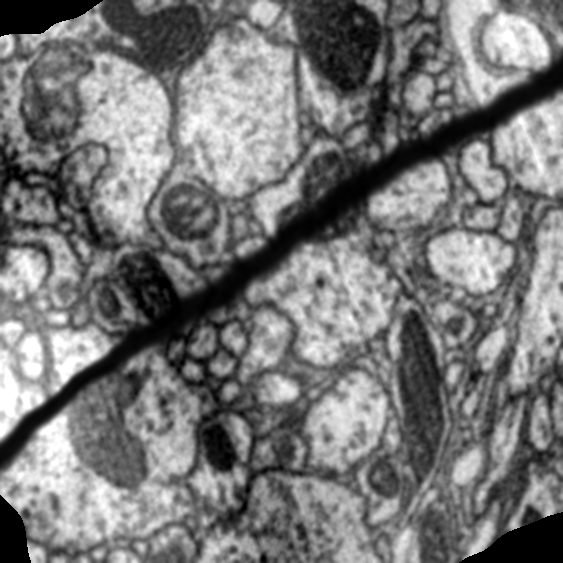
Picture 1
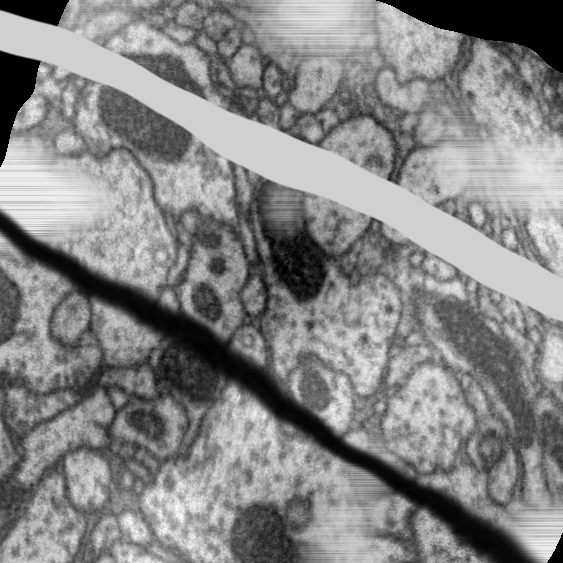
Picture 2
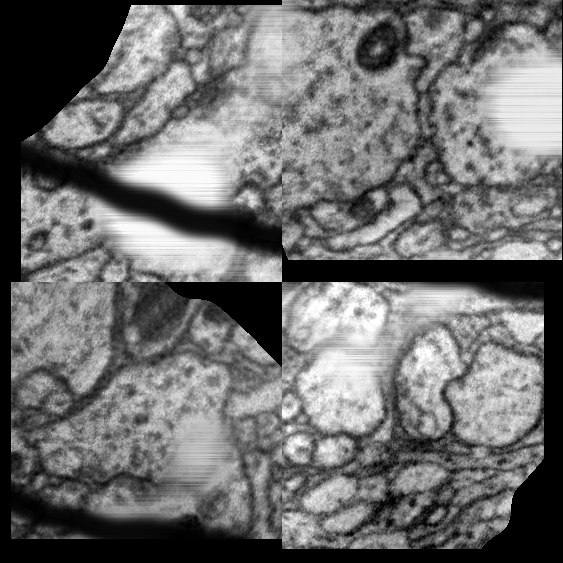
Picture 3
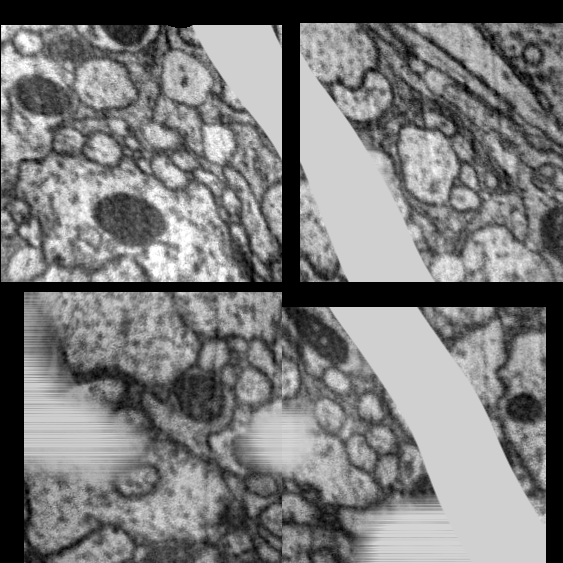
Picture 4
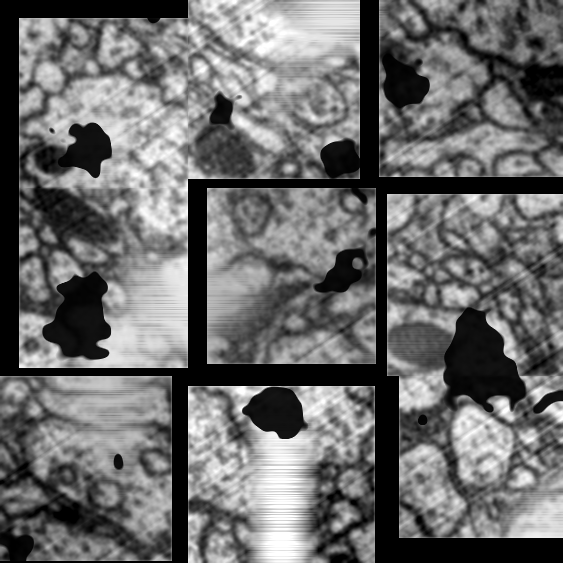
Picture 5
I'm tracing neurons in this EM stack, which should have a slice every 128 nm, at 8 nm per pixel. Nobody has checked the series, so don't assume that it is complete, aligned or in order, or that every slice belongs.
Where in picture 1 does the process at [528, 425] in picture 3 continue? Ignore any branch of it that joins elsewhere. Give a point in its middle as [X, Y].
[541, 141]

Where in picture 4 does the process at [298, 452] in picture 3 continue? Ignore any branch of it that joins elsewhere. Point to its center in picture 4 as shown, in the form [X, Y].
[463, 149]

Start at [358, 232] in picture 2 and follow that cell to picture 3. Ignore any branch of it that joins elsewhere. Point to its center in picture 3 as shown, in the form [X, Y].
[335, 306]

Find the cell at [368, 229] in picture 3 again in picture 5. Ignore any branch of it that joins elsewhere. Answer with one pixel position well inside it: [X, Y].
[114, 46]

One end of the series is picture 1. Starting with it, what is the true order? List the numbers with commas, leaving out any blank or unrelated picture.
1, 2, 4, 5, 3

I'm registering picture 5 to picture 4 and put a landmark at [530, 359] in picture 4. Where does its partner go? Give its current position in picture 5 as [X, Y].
[67, 107]

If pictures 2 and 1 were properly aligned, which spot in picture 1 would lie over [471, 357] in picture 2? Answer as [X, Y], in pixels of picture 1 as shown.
[410, 410]

